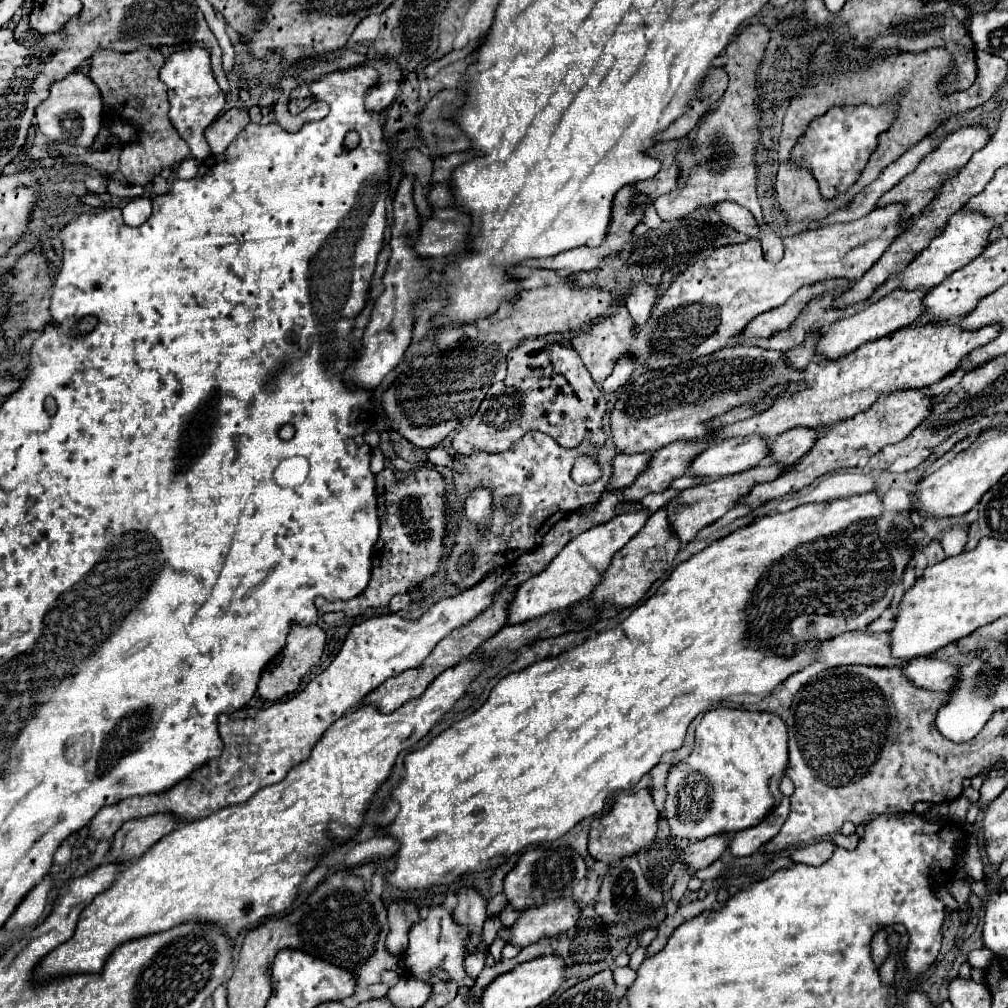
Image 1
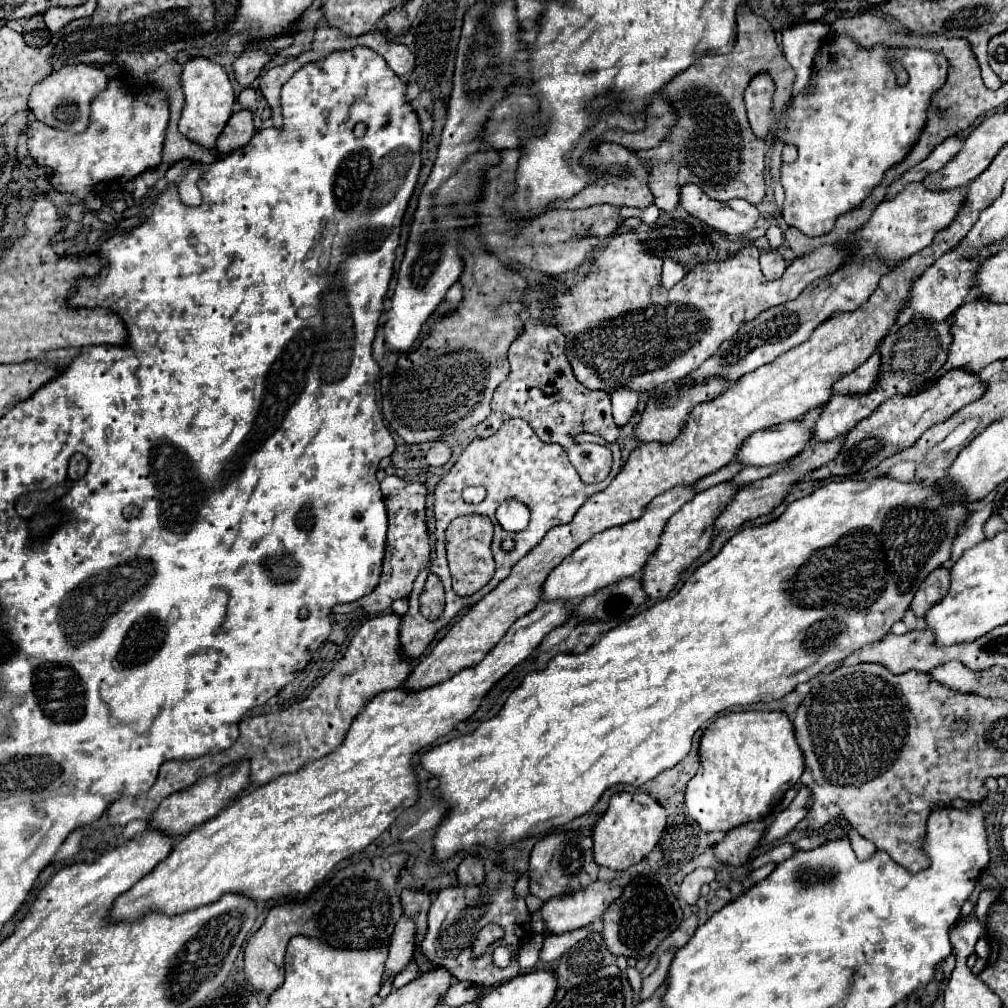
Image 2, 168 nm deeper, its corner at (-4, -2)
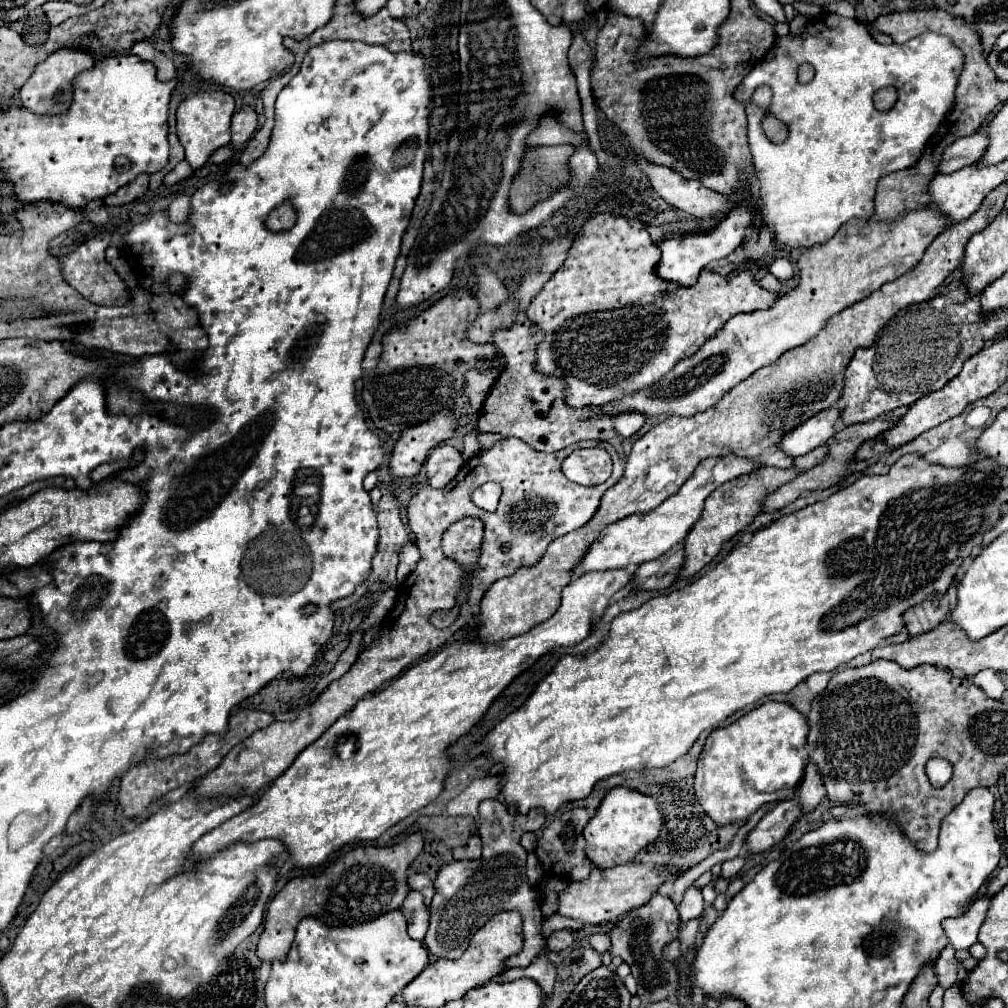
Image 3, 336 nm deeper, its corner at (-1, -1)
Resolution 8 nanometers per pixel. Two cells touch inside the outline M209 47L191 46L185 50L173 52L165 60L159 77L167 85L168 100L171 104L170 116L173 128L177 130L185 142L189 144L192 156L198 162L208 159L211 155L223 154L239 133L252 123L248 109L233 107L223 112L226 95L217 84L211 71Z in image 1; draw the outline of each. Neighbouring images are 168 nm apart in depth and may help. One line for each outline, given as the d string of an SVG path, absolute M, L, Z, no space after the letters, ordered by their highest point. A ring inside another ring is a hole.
M191 46L185 50L173 52L165 60L159 77L167 85L168 100L171 104L170 116L173 128L177 130L185 142L189 144L192 156L198 162L208 159L212 155L211 148L205 140L205 130L211 126L222 114L225 107L226 95L217 84L215 75L211 71L209 47Z
M233 107L229 111L222 112L215 122L207 127L204 136L212 155L223 154L239 133L252 123L247 111L248 109L244 107Z

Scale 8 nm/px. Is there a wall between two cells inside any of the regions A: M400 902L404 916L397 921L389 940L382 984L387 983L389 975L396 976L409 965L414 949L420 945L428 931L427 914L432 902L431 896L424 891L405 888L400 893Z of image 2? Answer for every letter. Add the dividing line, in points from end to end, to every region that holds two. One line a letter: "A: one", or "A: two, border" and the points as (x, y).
A: two, border (404, 916), (414, 924), (413, 942), (416, 945)

